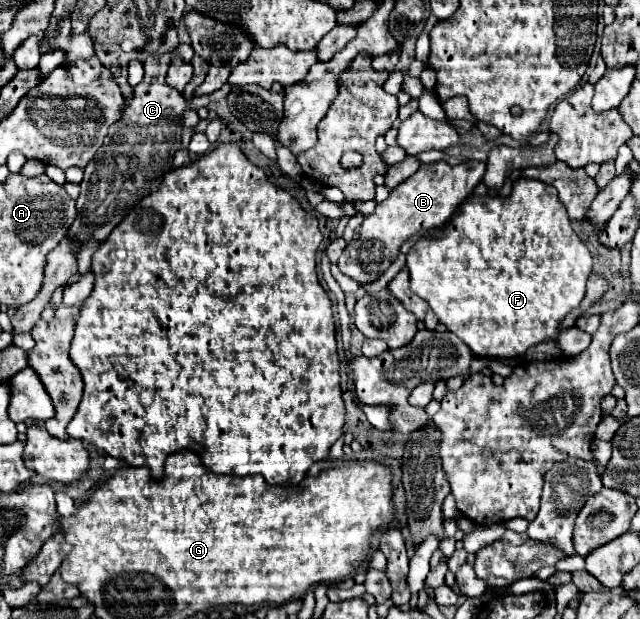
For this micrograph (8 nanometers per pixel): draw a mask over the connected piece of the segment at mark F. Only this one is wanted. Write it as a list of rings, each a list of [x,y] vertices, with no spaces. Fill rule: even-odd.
[[[521,177],[513,183],[513,191],[509,197],[499,197],[499,195],[485,195],[485,197],[477,197],[477,195],[469,195],[461,207],[457,209],[457,213],[451,217],[451,223],[445,225],[437,235],[429,235],[429,237],[421,237],[407,253],[407,269],[409,269],[409,281],[411,281],[411,291],[419,297],[423,297],[429,307],[435,311],[435,315],[439,317],[439,321],[451,331],[455,333],[461,341],[465,341],[465,345],[475,351],[477,355],[499,355],[499,357],[519,357],[523,355],[531,345],[537,345],[549,337],[555,337],[555,331],[559,327],[559,321],[575,307],[579,307],[579,303],[585,297],[585,283],[591,275],[593,269],[593,259],[589,255],[589,249],[585,247],[585,243],[575,235],[575,231],[569,225],[569,217],[567,211],[563,207],[563,203],[557,197],[557,191],[551,185],[545,185],[541,181],[535,179],[527,179]]]

